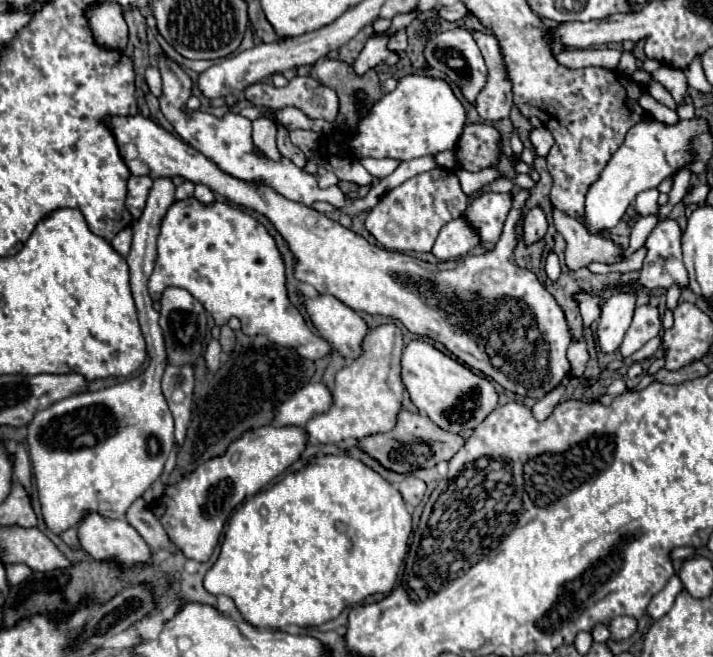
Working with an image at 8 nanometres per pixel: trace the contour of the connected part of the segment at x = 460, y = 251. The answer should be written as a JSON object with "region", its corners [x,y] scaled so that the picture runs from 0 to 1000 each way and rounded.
{"region":[[[644,330],[619,349],[604,385],[616,397],[644,394],[644,391],[655,388],[663,376],[669,376],[669,370],[672,370],[669,352],[663,352],[655,342],[655,336],[649,330]]]}

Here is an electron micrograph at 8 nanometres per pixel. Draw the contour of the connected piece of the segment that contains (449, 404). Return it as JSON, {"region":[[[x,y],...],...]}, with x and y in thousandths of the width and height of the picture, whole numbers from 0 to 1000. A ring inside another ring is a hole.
{"region":[[[576,516],[562,537],[562,580],[571,592],[579,616],[588,623],[590,632],[599,632],[610,647],[624,656],[633,656],[633,647],[641,647],[647,659],[647,644],[638,644],[638,635],[647,632],[649,607],[666,604],[666,629],[652,644],[655,653],[666,653],[694,619],[697,619],[697,595],[680,574],[666,571],[658,559],[644,553],[641,546],[619,537],[604,522],[590,516]]]}

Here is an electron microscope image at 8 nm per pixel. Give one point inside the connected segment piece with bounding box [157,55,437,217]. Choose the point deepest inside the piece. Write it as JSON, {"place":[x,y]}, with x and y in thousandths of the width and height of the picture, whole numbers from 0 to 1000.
{"place":[318,216]}

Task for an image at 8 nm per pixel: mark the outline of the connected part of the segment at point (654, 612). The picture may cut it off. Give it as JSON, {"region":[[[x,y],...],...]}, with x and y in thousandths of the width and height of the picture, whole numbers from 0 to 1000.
{"region":[[[944,875],[944,878],[938,881],[938,887],[935,887],[921,906],[916,906],[913,918],[907,921],[907,936],[913,936],[916,942],[927,942],[927,939],[944,924],[947,909],[952,906],[955,896],[958,896],[955,884]]]}

